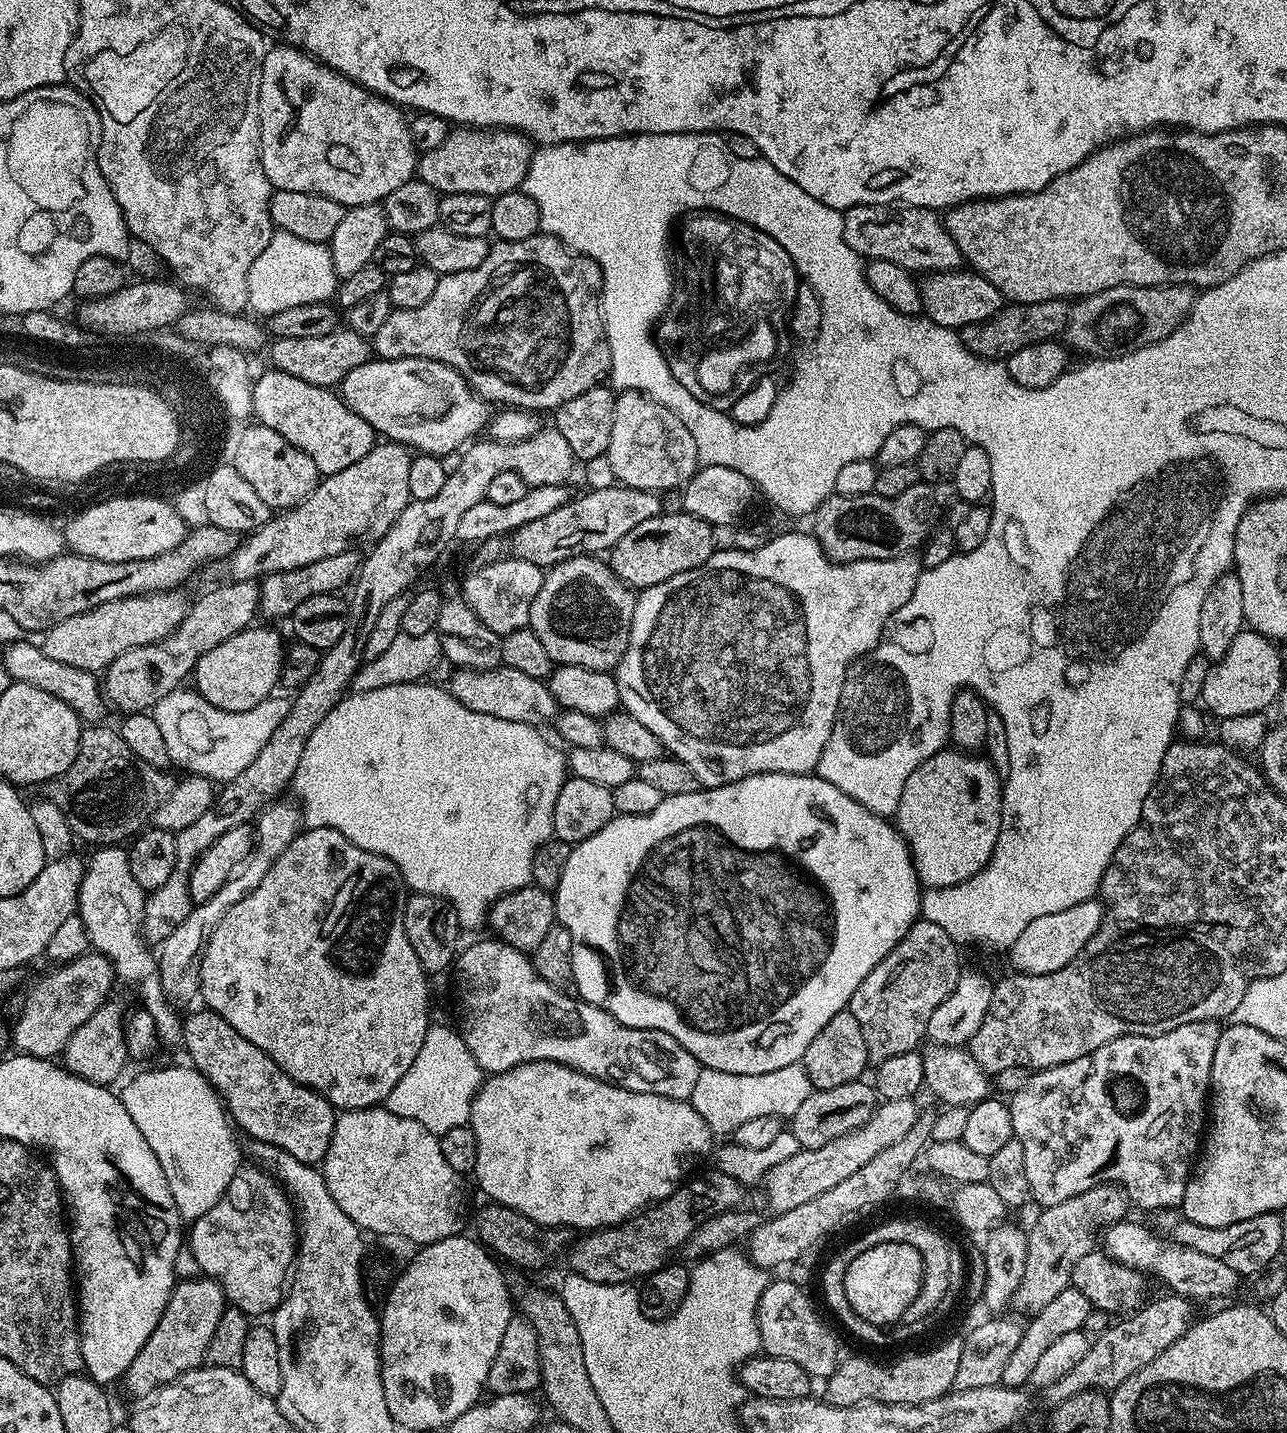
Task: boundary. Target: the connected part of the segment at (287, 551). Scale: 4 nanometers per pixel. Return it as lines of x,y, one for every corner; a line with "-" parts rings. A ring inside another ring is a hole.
378,442
366,458
346,466
346,470
324,476
301,504
273,515
261,528
247,533
245,544
237,543
226,561
229,577
256,580
298,566
310,566
318,558
359,549
359,544
375,544
408,505
412,458
413,453
403,444

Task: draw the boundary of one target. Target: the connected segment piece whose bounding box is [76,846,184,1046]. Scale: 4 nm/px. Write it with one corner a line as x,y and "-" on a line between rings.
100,846
92,857
87,857
84,877
76,903
78,914
86,926
88,943
101,956
105,956
116,971
117,977
136,987
139,1003
154,1018
160,1044
184,1043
184,1021
177,1005
169,1004
162,994
162,982
158,971
158,960
153,949
144,939
145,891
138,886
134,874
130,874
127,851
120,846

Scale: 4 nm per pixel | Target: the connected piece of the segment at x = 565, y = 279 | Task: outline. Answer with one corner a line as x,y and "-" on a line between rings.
537,234
522,242
506,242
496,240
489,247
486,262
474,270
462,270
458,274
446,274
440,277
438,286
434,286
434,294
422,306
414,310
393,308
391,314
382,322
376,336
371,337
370,344
375,355
382,360
401,360
402,358
426,358
449,364
454,370
464,375
473,392
493,405
509,408
523,408
533,412
543,413
544,408
554,410
562,406
562,402
570,402
570,398
578,398
578,394
586,394
586,390
597,387
600,380
610,372
610,350
604,339
604,319
600,313
600,287
602,286
602,270
588,256
581,256
572,251
567,244
557,236

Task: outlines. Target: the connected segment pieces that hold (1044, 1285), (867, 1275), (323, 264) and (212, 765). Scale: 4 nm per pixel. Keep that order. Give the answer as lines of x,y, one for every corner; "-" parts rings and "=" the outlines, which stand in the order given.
1107,1182
1096,1184
1090,1190
1082,1190
1082,1194
1074,1194
1074,1198
1066,1198
1066,1202
1058,1202
1049,1208
1040,1208
1032,1228
1027,1229
1026,1270
1022,1273
1022,1282
1014,1294
1011,1307
1017,1308
1017,1310
1015,1309
1017,1313
1035,1314
1042,1310
1042,1306
1047,1306
1057,1294
1062,1294
1062,1290
1069,1288
1072,1283
1072,1271
1078,1262
1078,1258
1082,1258
1088,1252
1093,1251
1095,1244
1092,1243
1095,1240
1097,1243
1098,1230
1103,1230
1110,1224
1119,1224
1129,1215
1128,1208
1130,1209
1128,1193
1119,1184
=
882,1242
870,1250
862,1250
850,1262
845,1276
846,1299
866,1322
892,1326
903,1312
905,1315
911,1309
914,1298
918,1298
923,1277
922,1254
914,1246
906,1242
=
273,231
270,242
258,258
254,258
254,266
248,271
248,308
251,311
271,314
286,310
299,304
328,302
336,295
338,275
331,261
331,250
328,244
306,242
306,238
296,238
289,232
=
178,687
166,694
166,698
156,704
154,715
158,727
162,729
166,750
170,750
172,764
188,768
184,770
197,776
207,776
213,782
225,779
224,752
260,752
262,746
270,742
270,734
274,734
274,730
282,726
282,718
286,718
290,707
289,697
273,694
258,702
254,710
231,712
210,706
210,702
206,702
206,698
202,698
195,690
184,691
183,687

